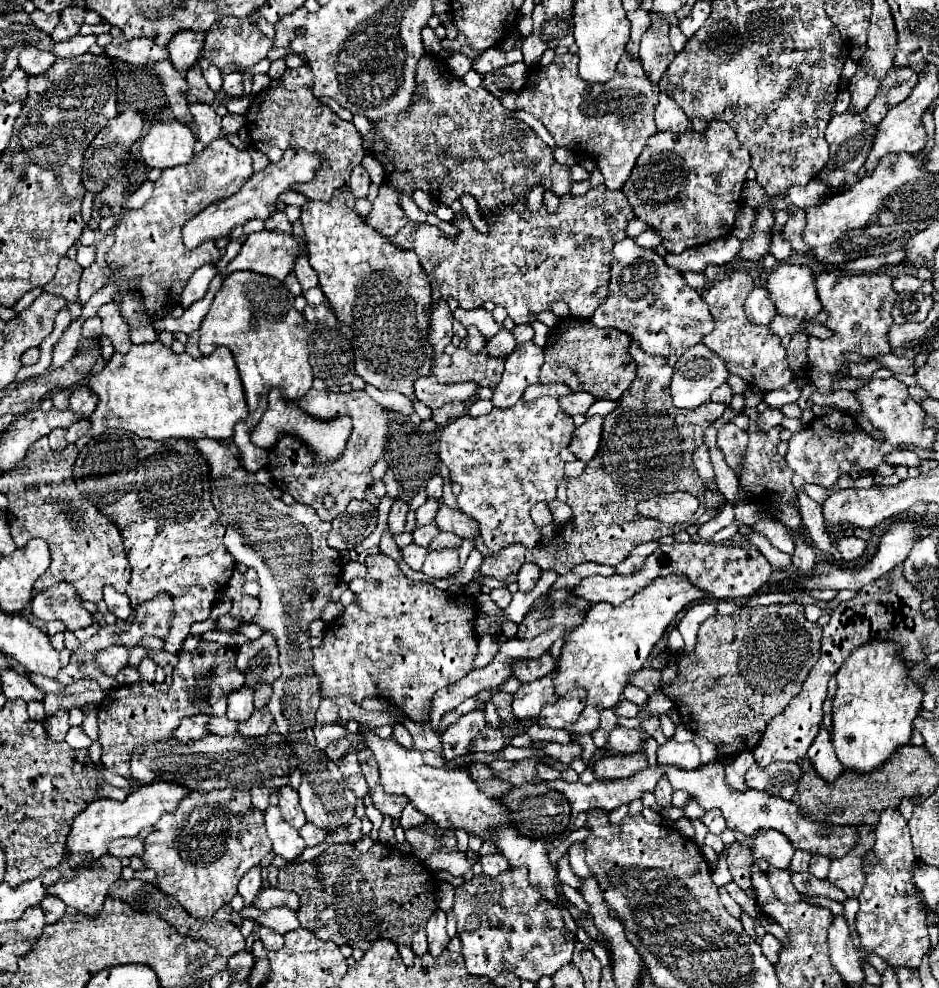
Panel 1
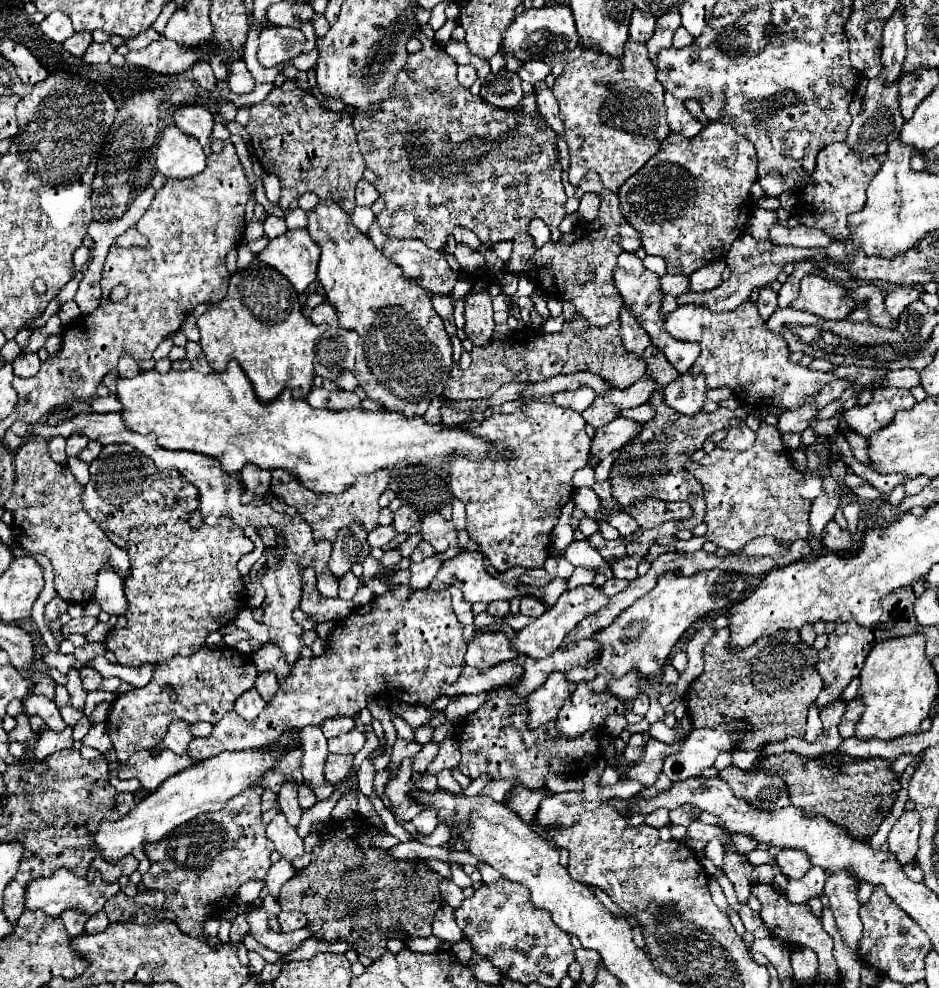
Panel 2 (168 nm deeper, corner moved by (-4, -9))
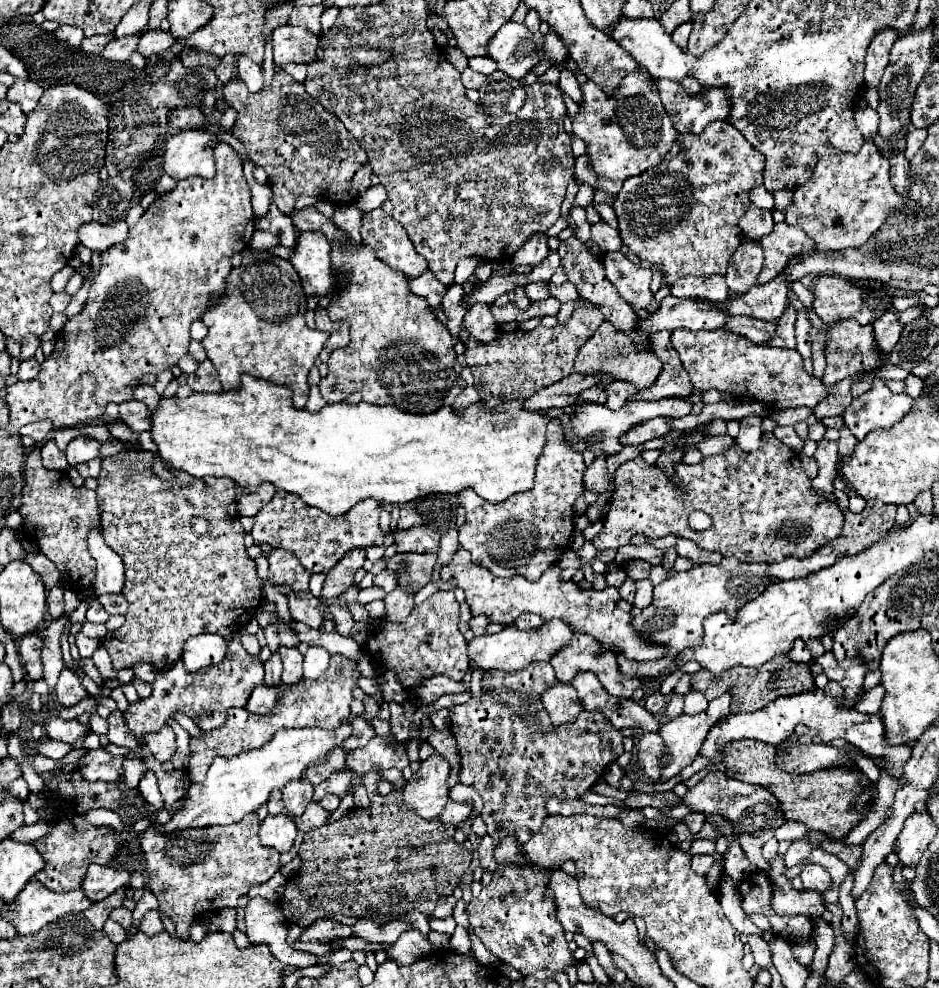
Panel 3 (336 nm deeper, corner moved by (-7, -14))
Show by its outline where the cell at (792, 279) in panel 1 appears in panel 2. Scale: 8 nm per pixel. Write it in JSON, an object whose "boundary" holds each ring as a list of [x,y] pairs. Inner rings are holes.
{"boundary":[[[806,275],[800,281],[800,295],[792,303],[798,311],[814,313],[822,319],[846,319],[856,307],[856,301],[834,279],[822,275]]]}

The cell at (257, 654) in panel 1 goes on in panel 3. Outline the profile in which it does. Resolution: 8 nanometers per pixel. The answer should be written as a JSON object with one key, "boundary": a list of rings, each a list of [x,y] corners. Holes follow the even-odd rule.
{"boundary":[[[281,646],[277,650],[277,654],[283,660],[283,676],[281,676],[281,682],[283,684],[299,682],[303,678],[303,656],[299,654],[299,650],[297,648],[285,648],[285,646]]]}

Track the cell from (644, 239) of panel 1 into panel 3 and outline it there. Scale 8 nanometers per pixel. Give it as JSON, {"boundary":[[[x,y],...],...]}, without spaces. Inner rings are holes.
{"boundary":[[[599,222],[591,226],[591,240],[601,246],[603,252],[613,252],[613,250],[621,250],[623,248],[623,240],[619,238],[619,232],[613,230],[609,224]]]}

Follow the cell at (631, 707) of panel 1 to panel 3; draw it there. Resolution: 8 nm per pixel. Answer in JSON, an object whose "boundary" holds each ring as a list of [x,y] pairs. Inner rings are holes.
{"boundary":[[[537,662],[517,672],[485,672],[481,700],[469,700],[449,710],[451,732],[461,756],[459,780],[483,798],[481,816],[487,824],[487,834],[495,840],[515,834],[521,844],[539,832],[547,816],[545,800],[549,796],[577,798],[589,790],[605,766],[623,752],[621,730],[601,728],[601,732],[593,732],[593,714],[589,712],[581,712],[575,722],[557,726],[557,736],[537,732],[537,728],[529,728],[521,716],[513,716],[513,704],[505,704],[505,696],[529,700],[529,680],[533,680],[529,672],[555,670]]]}

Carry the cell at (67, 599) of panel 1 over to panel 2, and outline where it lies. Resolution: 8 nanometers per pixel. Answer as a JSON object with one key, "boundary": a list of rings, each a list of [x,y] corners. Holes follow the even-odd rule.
{"boundary":[[[54,597],[54,599],[46,605],[46,621],[58,619],[62,613],[66,613],[66,609],[68,609],[68,603],[66,603],[64,599]]]}

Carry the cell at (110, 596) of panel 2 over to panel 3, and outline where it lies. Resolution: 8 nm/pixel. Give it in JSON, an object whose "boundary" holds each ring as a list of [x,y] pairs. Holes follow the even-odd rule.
{"boundary":[[[99,528],[91,530],[89,534],[89,552],[97,560],[97,578],[93,584],[95,596],[121,594],[125,582],[123,560],[105,544]]]}

